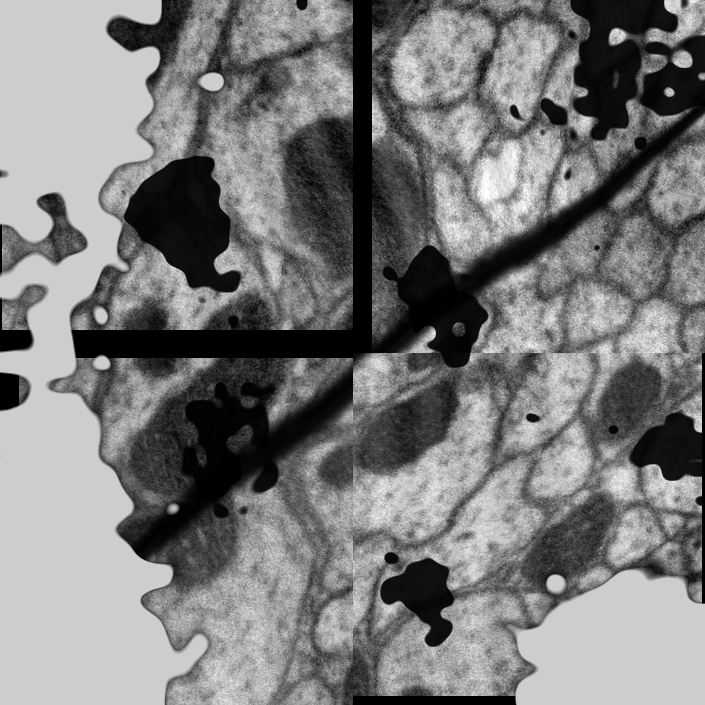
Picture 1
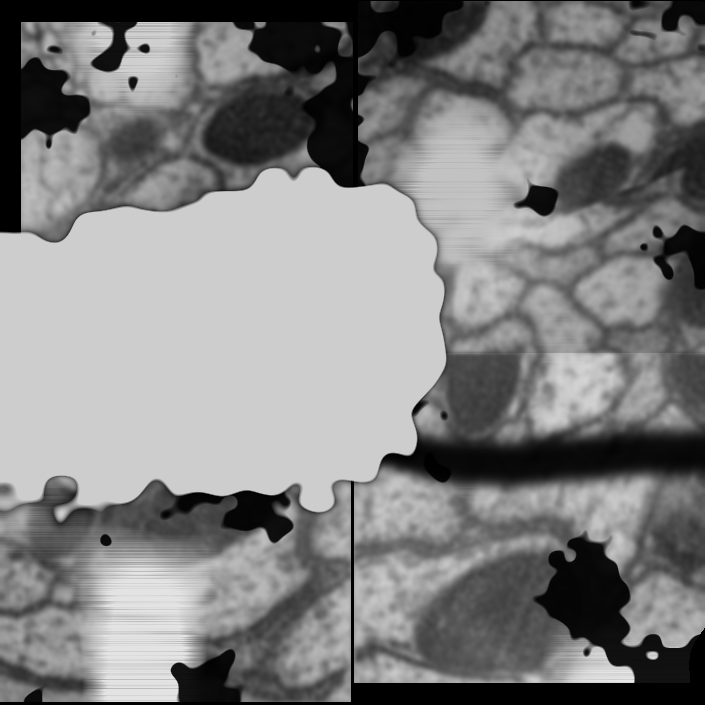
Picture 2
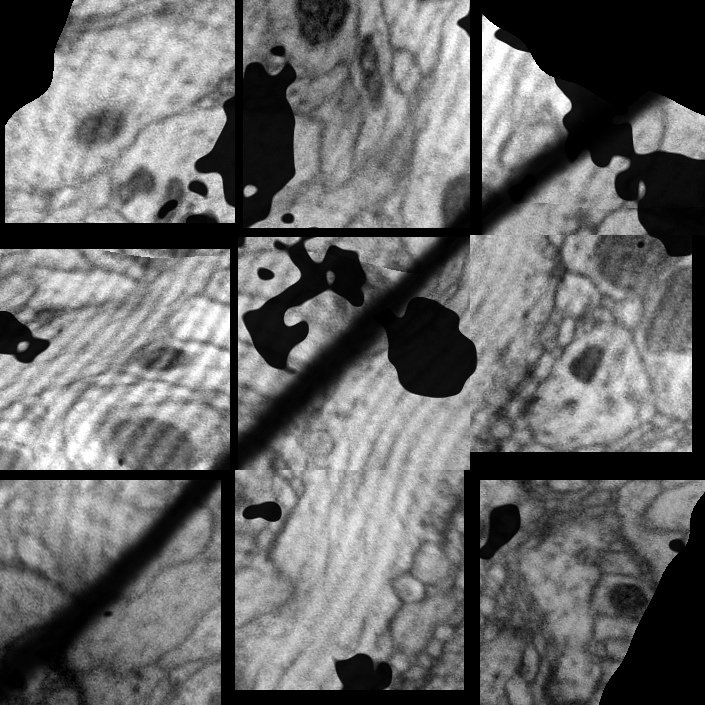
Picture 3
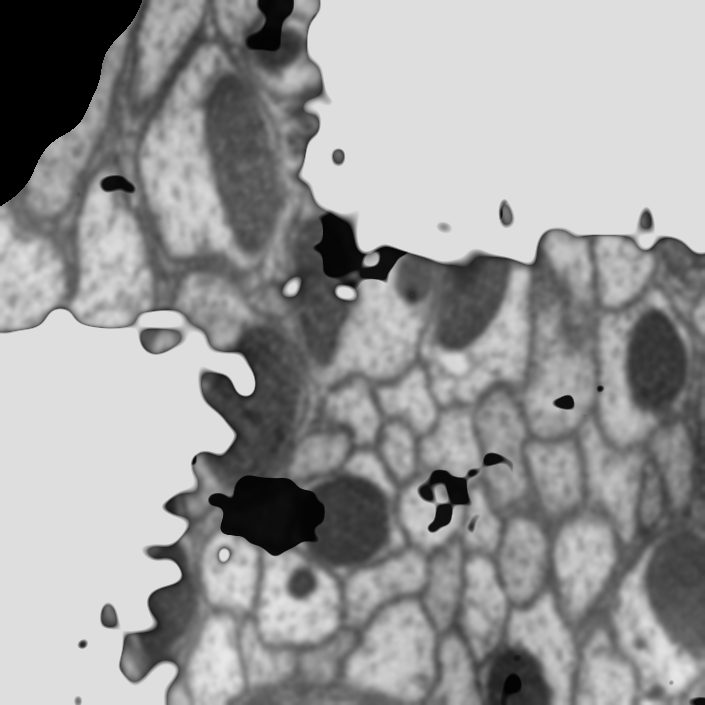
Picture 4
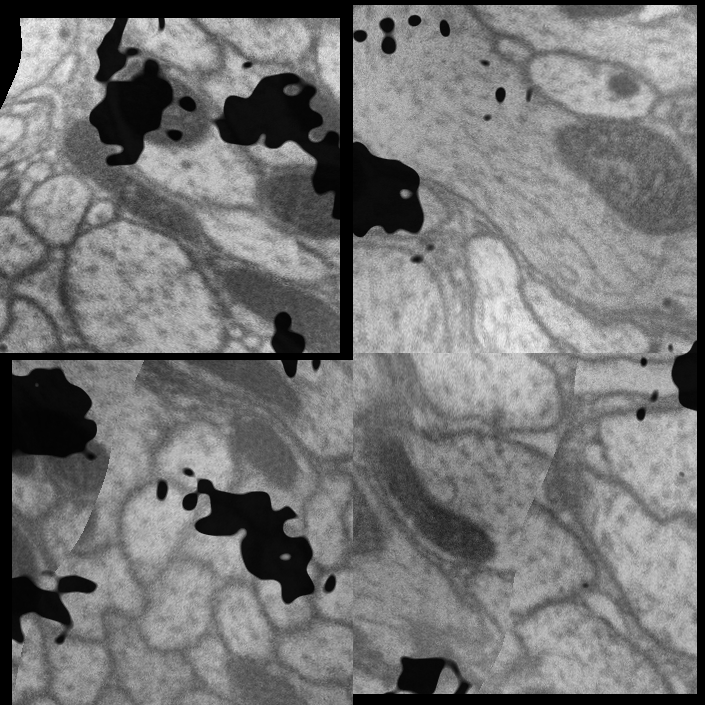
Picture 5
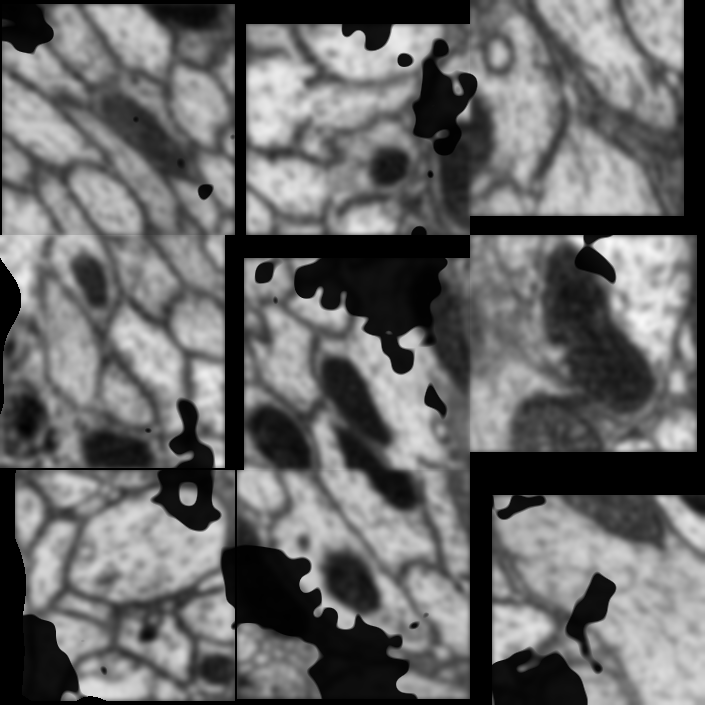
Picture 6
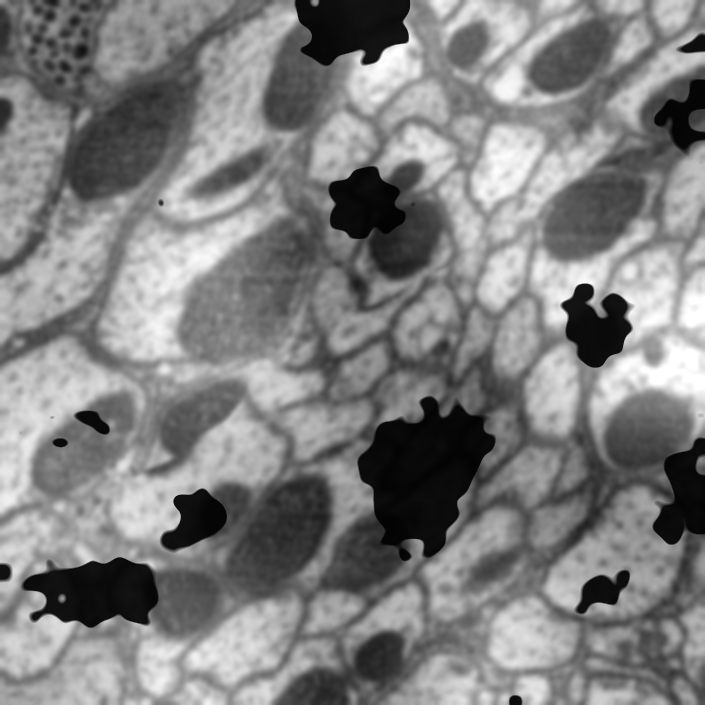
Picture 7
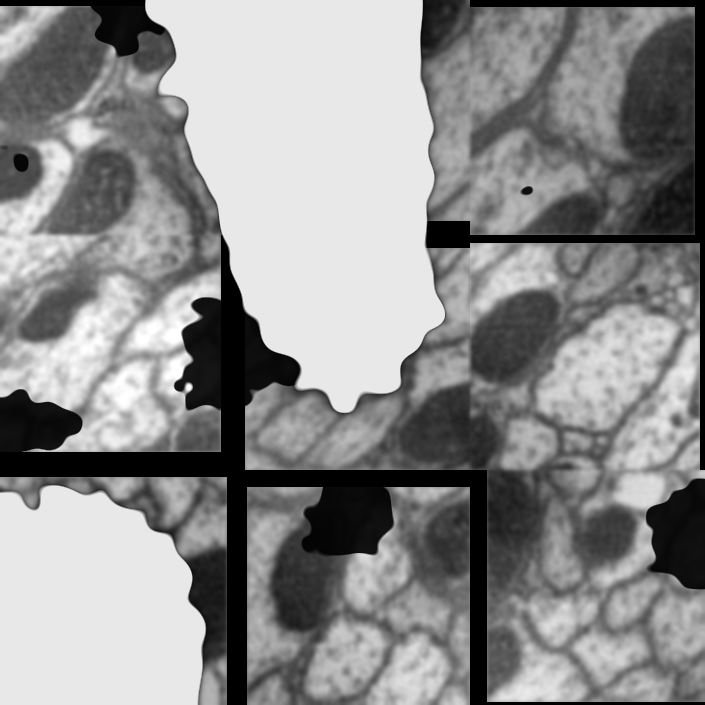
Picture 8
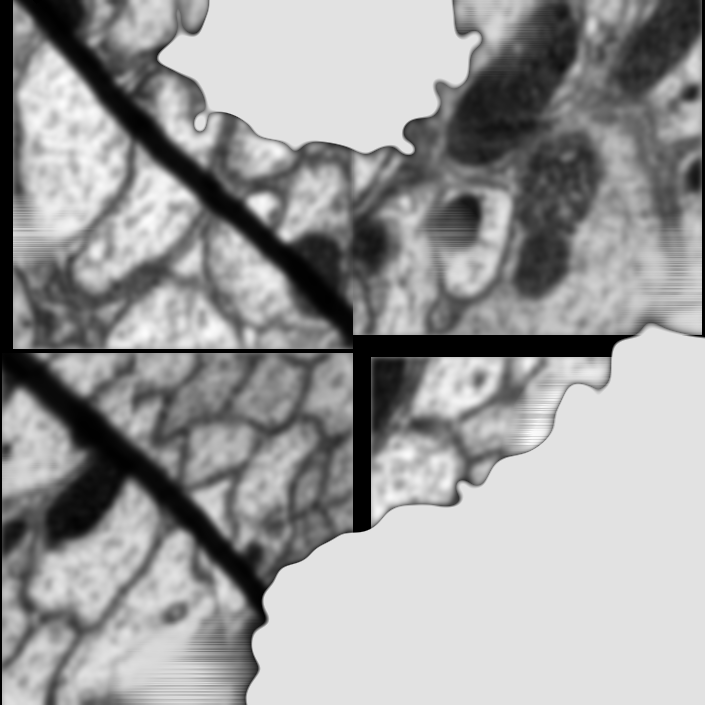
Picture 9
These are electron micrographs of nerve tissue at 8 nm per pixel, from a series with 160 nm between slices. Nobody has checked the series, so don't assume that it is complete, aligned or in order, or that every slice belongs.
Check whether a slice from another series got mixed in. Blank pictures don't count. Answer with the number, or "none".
3

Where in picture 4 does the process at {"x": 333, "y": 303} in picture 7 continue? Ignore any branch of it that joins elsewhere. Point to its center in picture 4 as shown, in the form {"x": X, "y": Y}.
{"x": 319, "y": 451}

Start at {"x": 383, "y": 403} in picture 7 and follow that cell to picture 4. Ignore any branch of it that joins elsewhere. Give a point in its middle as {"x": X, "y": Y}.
{"x": 448, "y": 447}

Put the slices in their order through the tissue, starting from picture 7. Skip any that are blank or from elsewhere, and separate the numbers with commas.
7, 4, 2, 8, 1, 9, 6, 5

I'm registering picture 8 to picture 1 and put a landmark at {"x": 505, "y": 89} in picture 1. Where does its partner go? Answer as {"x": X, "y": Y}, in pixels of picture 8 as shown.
{"x": 412, "y": 685}

